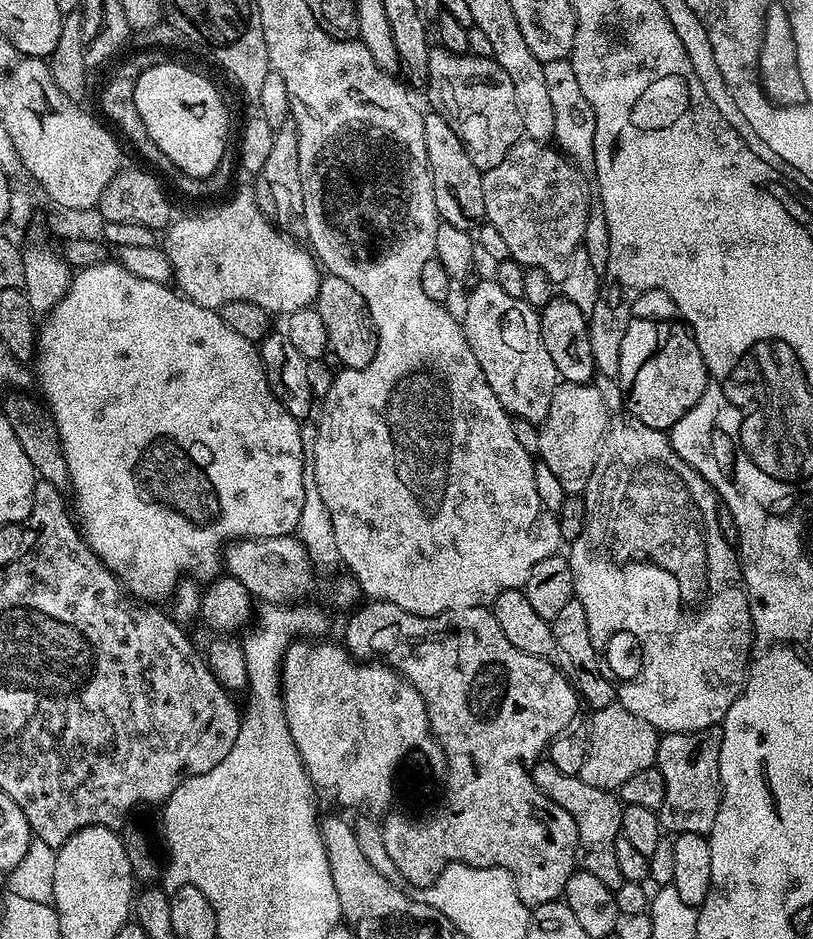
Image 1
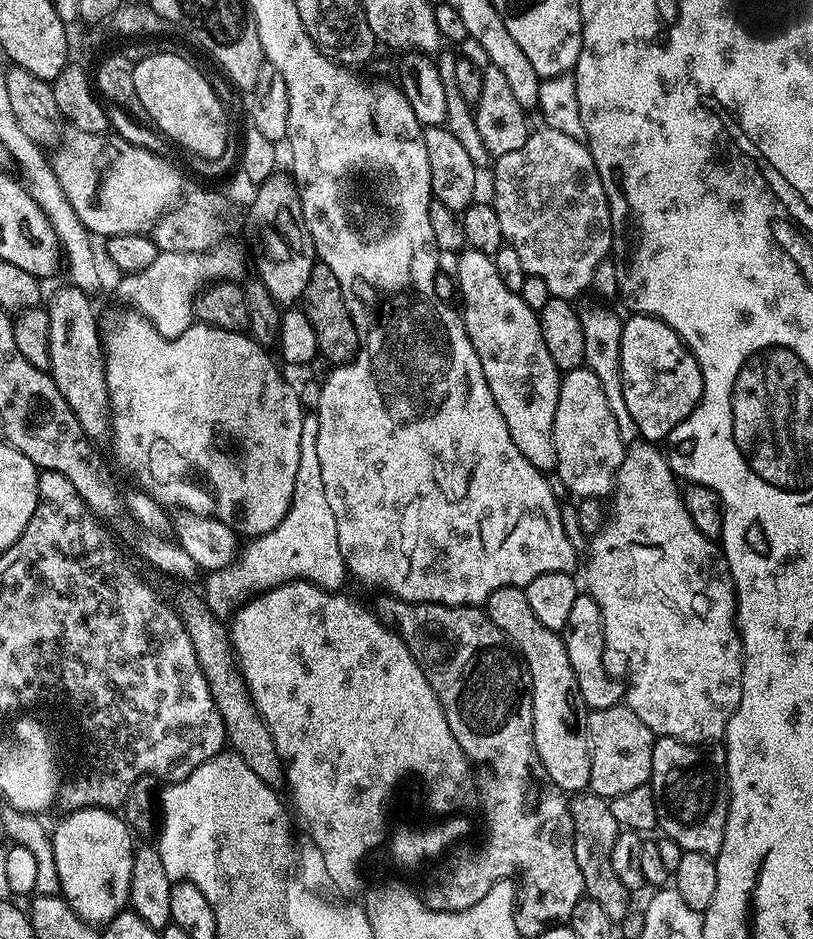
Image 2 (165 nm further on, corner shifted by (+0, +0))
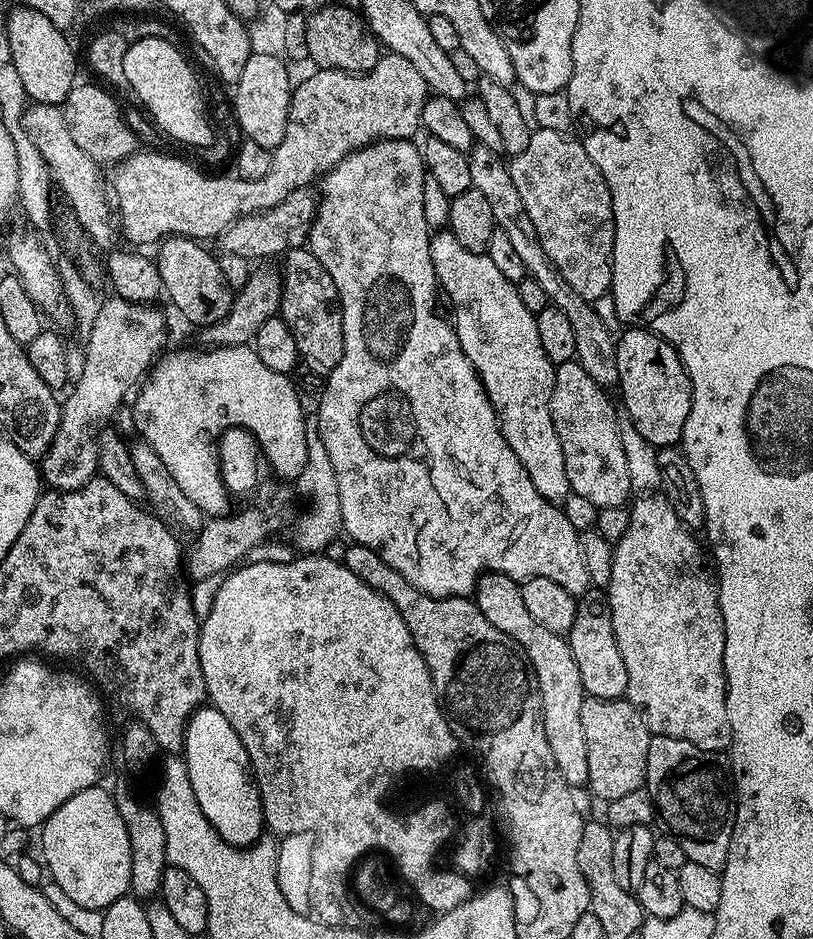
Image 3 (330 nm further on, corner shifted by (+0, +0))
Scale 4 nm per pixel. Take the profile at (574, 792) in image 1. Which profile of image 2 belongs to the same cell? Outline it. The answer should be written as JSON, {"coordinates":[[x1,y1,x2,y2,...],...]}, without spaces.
{"coordinates":[[585,790,571,797,568,805,574,826,574,858,578,858,578,870,582,870,582,882,587,899,598,902,606,914,610,914,613,922,619,922,630,907,630,893,626,886,614,874,614,865,610,863,610,853,614,851,614,842,621,832,621,826,614,822,608,800,596,796,591,790]]}

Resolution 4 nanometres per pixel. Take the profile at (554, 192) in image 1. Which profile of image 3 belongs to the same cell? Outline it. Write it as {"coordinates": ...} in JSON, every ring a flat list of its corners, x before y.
{"coordinates":[[536,128,532,133,529,144,526,146,526,150,522,150,522,154,511,157,511,159,507,161,507,166,510,170,510,178,514,178,514,186,518,186,518,195,522,197,522,206,526,214,530,216,530,221,537,230,537,236,540,239,541,246,545,248,550,262,557,267,557,270,561,272,563,278,566,278,570,286,576,290,582,298,595,302,598,298,609,295,612,287,612,255,614,254,614,210,612,209,610,190,606,186,606,182,602,178,598,166,594,166,594,162,590,162,590,154,586,154,584,145,580,143,575,135,559,132,558,130]]}

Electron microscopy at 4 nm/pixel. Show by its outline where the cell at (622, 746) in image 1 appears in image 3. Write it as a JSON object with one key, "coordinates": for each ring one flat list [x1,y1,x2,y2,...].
{"coordinates":[[585,695,582,702,582,731,586,734,586,758,590,762,587,787,592,788,593,794,601,802,623,798,625,794,631,794,633,790,645,787,648,779,646,754,650,754,650,742,653,735,649,732,640,709,631,700,627,698,607,700]]}

